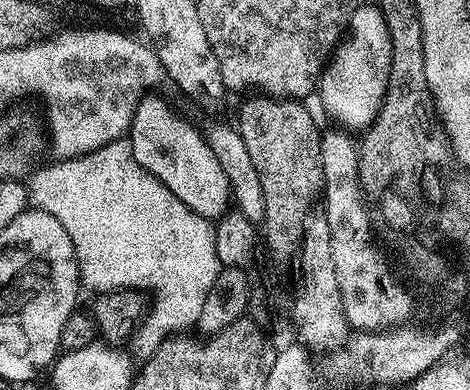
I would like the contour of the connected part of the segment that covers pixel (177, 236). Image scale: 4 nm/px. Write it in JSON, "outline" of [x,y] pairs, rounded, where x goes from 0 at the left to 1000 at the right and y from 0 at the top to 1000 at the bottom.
{"outline":[[[270,354],[234,362],[226,372],[217,372],[217,382],[200,382],[191,392],[168,397],[164,408],[128,408],[117,415],[106,421],[104,428],[87,426],[57,462],[55,477],[60,482],[62,523],[74,538],[89,546],[106,546],[106,556],[115,556],[123,567],[123,577],[132,577],[140,587],[140,597],[153,621],[153,649],[162,656],[162,674],[170,685],[170,723],[185,744],[189,736],[196,751],[262,746],[266,741],[304,741],[309,749],[323,746],[326,767],[319,767],[319,785],[313,790],[306,826],[289,841],[289,856],[277,872],[279,908],[298,926],[317,921],[340,892],[349,869],[357,869],[368,854],[391,854],[419,836],[423,803],[430,795],[430,782],[436,779],[438,756],[445,751],[449,733],[455,731],[457,713],[464,710],[472,687],[464,649],[455,638],[453,574],[445,564],[430,559],[421,546],[406,541],[387,513],[370,505],[370,495],[362,495],[362,485],[353,485],[353,474],[345,474],[306,428],[294,423],[285,413],[281,374],[272,367]]]}

